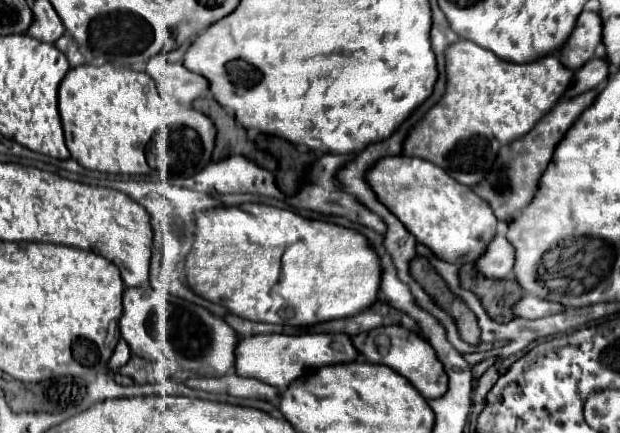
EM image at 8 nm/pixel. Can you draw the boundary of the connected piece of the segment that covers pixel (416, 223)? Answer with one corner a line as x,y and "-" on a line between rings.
409,156
381,158
367,172
367,182
417,242
449,264
479,260
497,234
497,218
489,204
485,204
485,200
481,200
469,186
457,184
457,180
445,174
443,168
437,168
427,160

